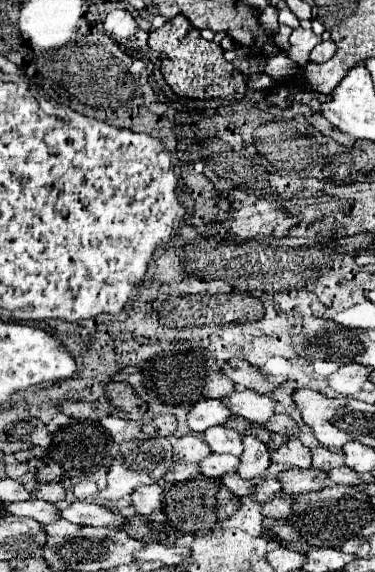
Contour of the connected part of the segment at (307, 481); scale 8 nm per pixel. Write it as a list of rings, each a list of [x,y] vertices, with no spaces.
[[[315,468],[307,470],[287,470],[277,476],[281,482],[281,492],[283,494],[305,494],[311,490],[321,490],[327,484],[327,474]]]

